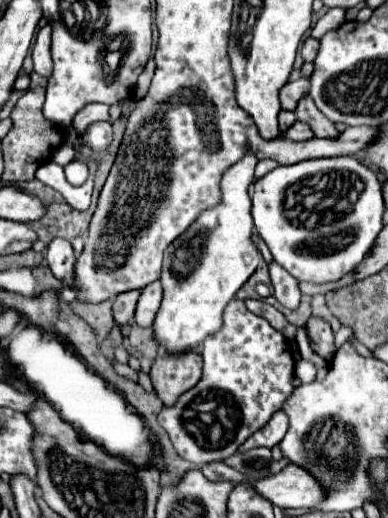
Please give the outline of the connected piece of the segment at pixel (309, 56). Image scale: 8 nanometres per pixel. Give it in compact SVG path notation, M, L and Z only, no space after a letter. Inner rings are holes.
M306 38L304 44L301 46L300 52L306 62L312 62L316 58L316 52L318 52L318 40Z

